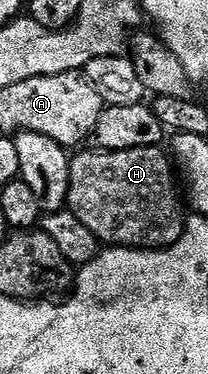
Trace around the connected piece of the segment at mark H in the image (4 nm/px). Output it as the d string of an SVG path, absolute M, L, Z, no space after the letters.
M159 146L130 148L116 152L90 151L79 152L76 156L74 153L70 157L71 169L69 170L66 211L74 214L81 222L81 226L89 226L89 230L93 230L95 237L107 246L162 250L175 245L183 237L185 204L181 199L180 189L177 187L172 157Z

